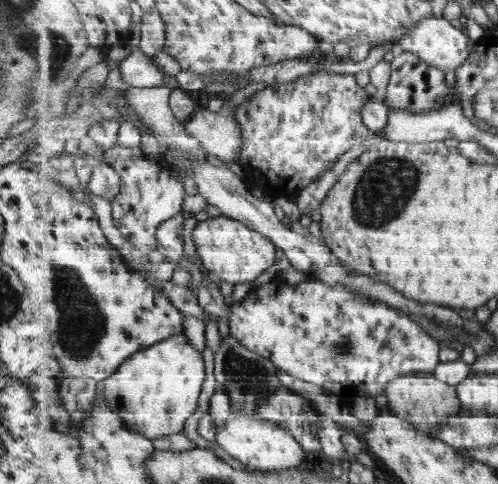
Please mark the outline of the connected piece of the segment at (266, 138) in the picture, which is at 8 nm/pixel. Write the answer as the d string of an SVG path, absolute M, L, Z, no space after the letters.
M319 71L287 84L267 85L258 90L248 101L242 102L233 114L242 130L238 163L243 168L243 176L256 192L265 190L273 197L283 196L288 200L297 198L310 184L319 181L327 168L333 166L341 154L349 152L353 144L361 144L371 137L372 132L364 123L362 112L372 99L384 101L385 94L377 91L372 96L357 84L355 75L327 71Z

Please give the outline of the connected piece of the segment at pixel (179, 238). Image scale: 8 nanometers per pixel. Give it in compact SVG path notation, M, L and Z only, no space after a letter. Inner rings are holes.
M179 213L173 219L161 224L157 231L158 251L169 263L178 264L185 255L183 228L185 228L185 216Z

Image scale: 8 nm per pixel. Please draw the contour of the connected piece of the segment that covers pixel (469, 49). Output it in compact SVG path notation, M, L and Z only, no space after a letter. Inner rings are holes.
M429 18L420 20L415 28L412 28L405 36L402 36L400 46L403 51L411 51L418 55L423 62L431 67L436 67L443 72L456 71L466 63L471 53L474 51L475 43L472 38L461 29L455 28L449 20L445 18Z

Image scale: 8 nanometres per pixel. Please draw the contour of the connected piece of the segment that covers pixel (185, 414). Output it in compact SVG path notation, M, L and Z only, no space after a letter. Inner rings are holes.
M182 334L130 356L113 376L103 381L103 394L110 408L123 417L133 432L155 440L182 432L189 416L197 410L205 376L203 354Z

